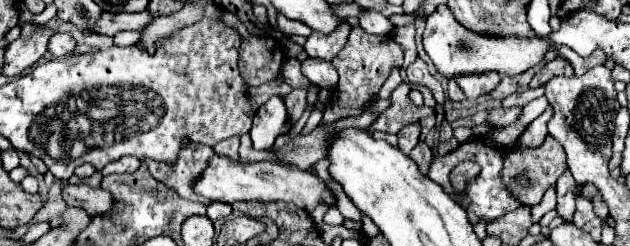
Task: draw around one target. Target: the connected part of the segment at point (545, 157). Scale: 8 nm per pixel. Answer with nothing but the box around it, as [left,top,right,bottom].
[502,136,566,206]

